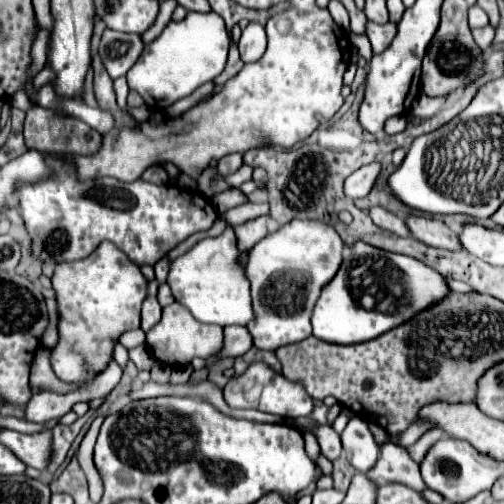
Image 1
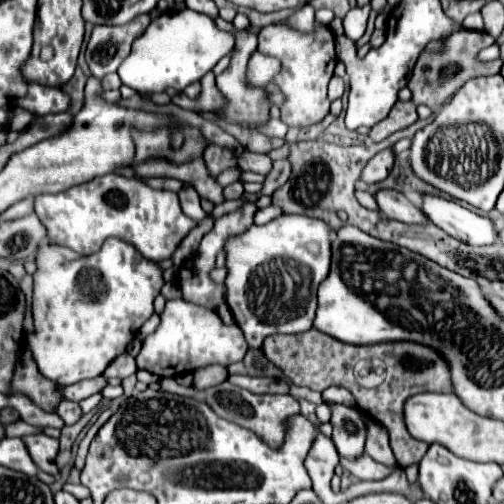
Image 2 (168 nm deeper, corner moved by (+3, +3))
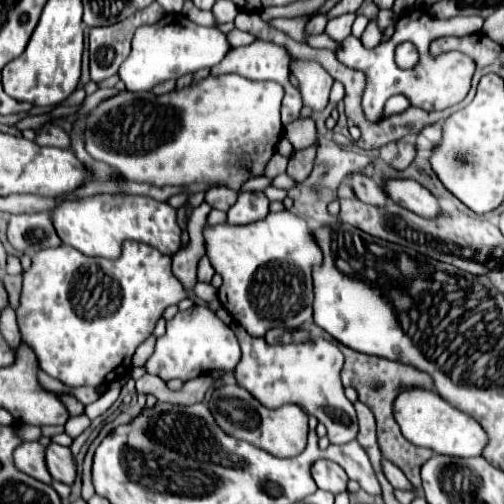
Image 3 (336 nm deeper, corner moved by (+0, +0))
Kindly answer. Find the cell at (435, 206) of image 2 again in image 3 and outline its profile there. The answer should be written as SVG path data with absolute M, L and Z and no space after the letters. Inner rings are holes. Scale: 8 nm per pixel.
M389 178L389 180L383 180L381 188L395 204L409 208L417 214L423 214L425 218L429 216L435 218L441 212L437 198L415 180L399 180L399 178L391 180Z

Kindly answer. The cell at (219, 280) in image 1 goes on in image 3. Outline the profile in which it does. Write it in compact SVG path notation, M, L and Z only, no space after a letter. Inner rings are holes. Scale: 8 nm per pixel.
M241 192L227 212L229 224L251 224L269 214L269 198L265 192Z

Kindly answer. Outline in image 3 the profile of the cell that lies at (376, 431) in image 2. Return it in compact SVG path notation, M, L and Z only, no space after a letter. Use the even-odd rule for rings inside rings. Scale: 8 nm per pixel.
M383 462L383 472L385 472L387 480L391 482L391 486L395 486L395 488L399 488L399 490L413 490L411 482L405 478L405 474L403 474L397 466L393 466L393 464L389 464L389 462Z

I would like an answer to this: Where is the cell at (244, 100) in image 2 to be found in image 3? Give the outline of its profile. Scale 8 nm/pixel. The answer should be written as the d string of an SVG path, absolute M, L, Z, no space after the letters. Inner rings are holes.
M237 73L208 75L195 84L163 96L155 96L153 92L123 90L103 100L87 114L83 128L85 150L93 160L109 164L131 182L145 182L159 188L203 182L209 186L225 186L239 192L247 180L265 174L265 166L275 152L275 144L283 136L279 116L281 100L281 86L253 82Z

